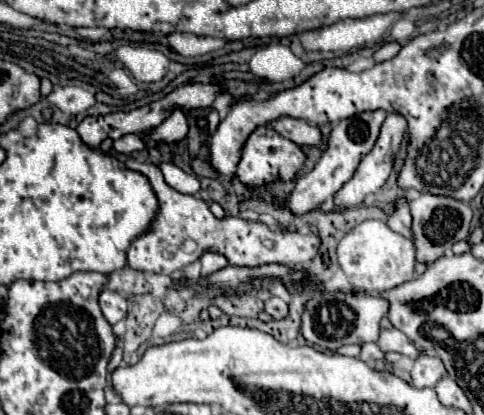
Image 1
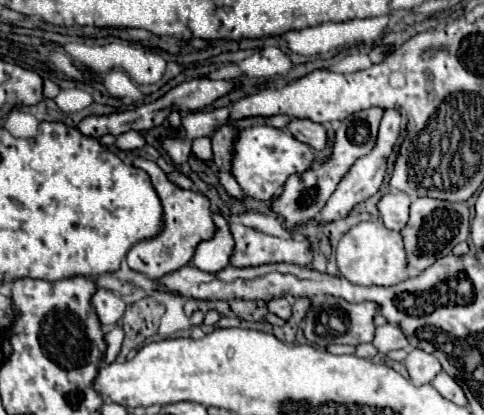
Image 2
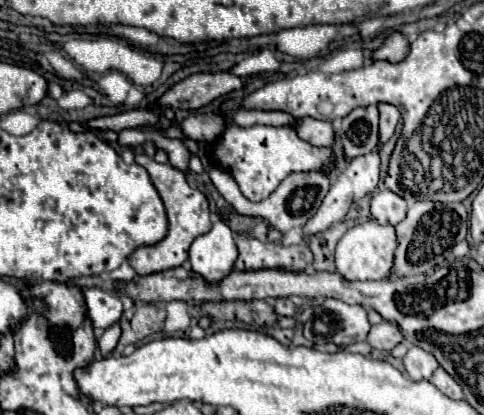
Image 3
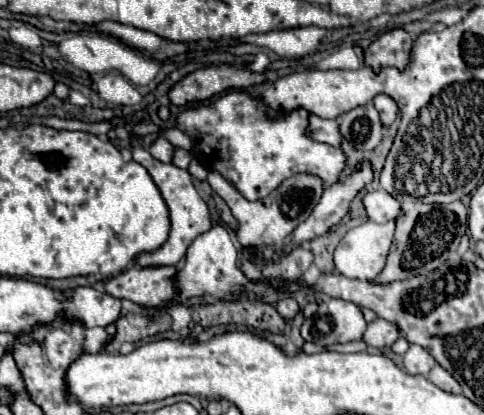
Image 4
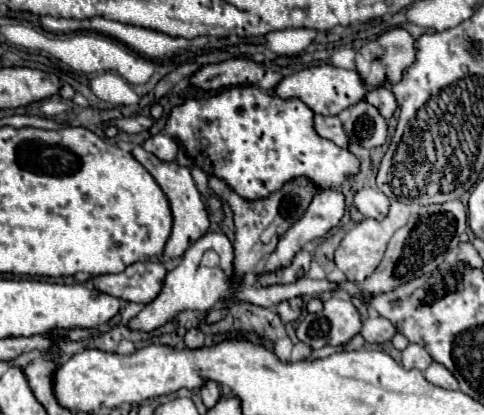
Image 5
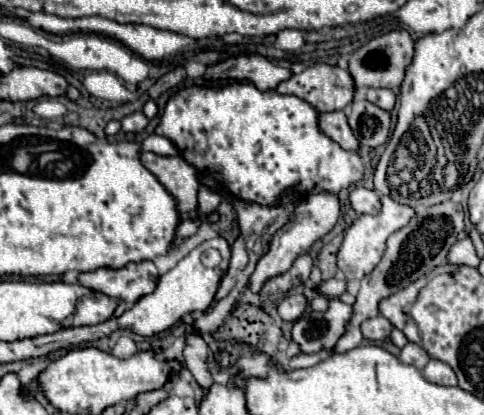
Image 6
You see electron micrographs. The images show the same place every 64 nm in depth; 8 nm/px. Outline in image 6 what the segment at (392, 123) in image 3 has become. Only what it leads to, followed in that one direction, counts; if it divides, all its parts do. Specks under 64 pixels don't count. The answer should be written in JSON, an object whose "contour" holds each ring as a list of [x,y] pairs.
{"contour":[[[368,88],[368,100],[384,110],[392,110],[396,102],[396,94],[390,88]]]}

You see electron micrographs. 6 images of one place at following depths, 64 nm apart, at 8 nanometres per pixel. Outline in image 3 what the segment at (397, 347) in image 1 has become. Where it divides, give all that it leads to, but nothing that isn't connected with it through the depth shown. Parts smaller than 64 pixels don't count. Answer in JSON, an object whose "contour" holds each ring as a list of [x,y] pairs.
{"contour":[[[382,320],[382,322],[376,324],[376,326],[372,326],[370,332],[368,332],[368,338],[366,338],[366,342],[368,342],[372,348],[376,348],[376,350],[386,350],[386,352],[390,352],[390,350],[392,350],[396,344],[400,344],[402,340],[404,340],[404,338],[402,338],[398,326],[392,324],[392,322],[386,322],[386,320]]]}

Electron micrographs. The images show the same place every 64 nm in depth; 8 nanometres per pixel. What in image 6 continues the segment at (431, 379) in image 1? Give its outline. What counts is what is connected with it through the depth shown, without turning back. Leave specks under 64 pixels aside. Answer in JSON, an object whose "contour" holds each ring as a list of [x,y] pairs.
{"contour":[[[408,342],[404,348],[402,348],[402,352],[400,352],[400,360],[404,362],[404,364],[412,364],[412,366],[416,366],[416,368],[424,368],[424,364],[430,360],[430,356],[424,352],[424,348],[420,348],[418,344],[414,344],[414,342]]]}

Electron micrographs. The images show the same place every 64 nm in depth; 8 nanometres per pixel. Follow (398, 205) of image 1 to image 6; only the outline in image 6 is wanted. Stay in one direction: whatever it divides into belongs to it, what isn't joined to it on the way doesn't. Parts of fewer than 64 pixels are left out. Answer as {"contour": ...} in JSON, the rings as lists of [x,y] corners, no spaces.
{"contour":[[[358,186],[350,192],[350,206],[358,214],[372,214],[372,212],[380,210],[380,196],[374,190]]]}

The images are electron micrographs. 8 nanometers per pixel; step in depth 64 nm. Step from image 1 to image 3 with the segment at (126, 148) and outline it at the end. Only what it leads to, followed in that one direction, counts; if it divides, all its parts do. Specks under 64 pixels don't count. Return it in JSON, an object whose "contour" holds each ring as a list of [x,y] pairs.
{"contour":[[[128,128],[128,130],[122,130],[120,132],[120,144],[122,146],[138,146],[146,140],[144,132],[138,130],[138,128]]]}

